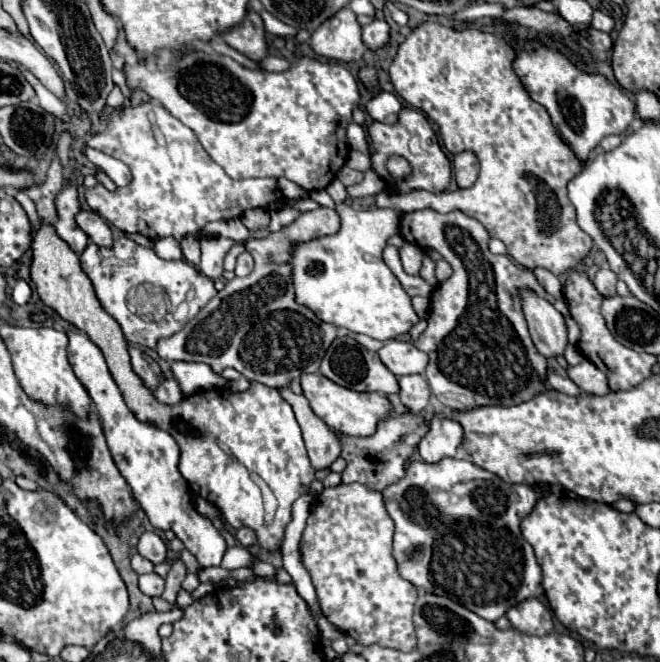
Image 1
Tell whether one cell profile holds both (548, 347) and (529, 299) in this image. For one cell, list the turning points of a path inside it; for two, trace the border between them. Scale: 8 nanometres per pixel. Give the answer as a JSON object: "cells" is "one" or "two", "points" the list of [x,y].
{"cells":"one","points":[[544,324]]}

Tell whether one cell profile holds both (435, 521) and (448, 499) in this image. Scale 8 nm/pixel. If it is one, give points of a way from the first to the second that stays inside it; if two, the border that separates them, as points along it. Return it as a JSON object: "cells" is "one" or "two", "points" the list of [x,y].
{"cells":"one","points":[[443,509]]}

